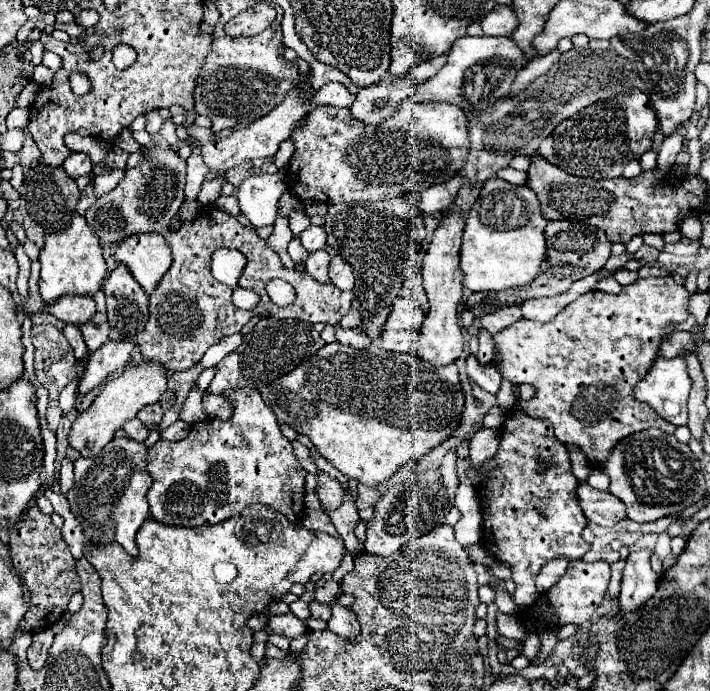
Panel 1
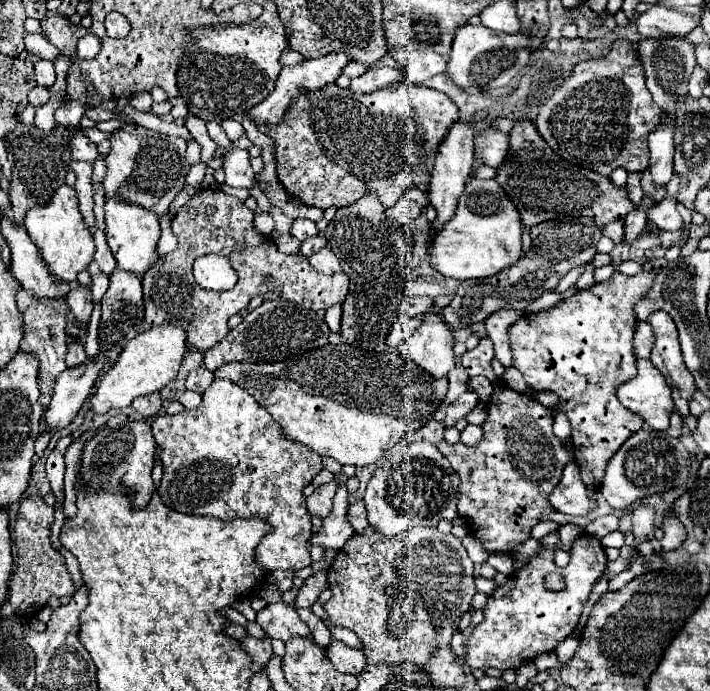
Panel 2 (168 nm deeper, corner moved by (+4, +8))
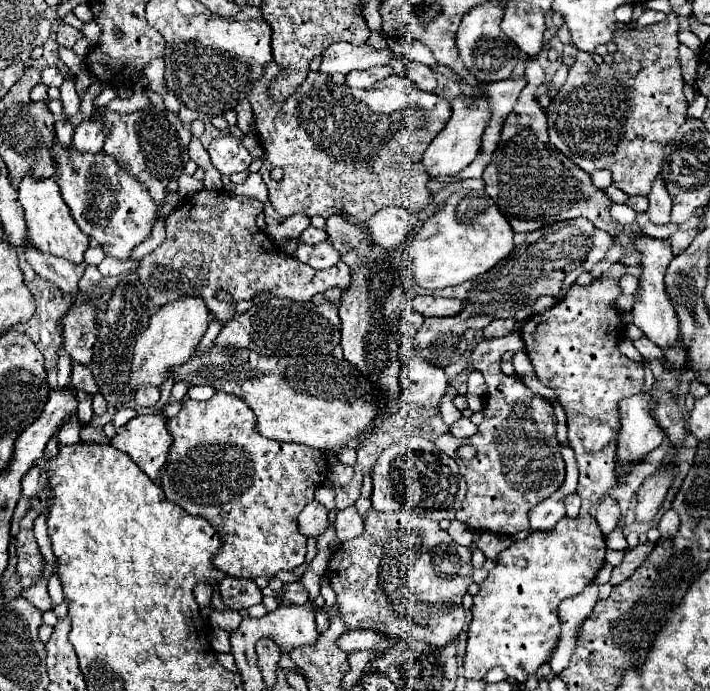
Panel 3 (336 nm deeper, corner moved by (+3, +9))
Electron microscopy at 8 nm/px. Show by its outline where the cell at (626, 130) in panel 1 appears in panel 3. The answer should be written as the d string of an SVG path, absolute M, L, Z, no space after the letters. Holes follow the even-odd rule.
M677 13L669 15L667 21L643 29L617 29L613 33L613 43L617 45L613 63L597 63L589 59L589 53L579 51L575 63L569 69L565 85L547 107L549 141L587 173L599 169L613 171L615 187L631 195L649 195L653 177L657 177L661 171L665 147L675 137L677 129L685 123L687 99L683 95L685 81L681 77L677 53L677 31Z

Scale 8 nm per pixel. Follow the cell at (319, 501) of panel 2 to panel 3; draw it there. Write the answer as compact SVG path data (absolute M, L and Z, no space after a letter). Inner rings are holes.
M311 501L305 505L305 509L299 513L299 529L301 533L305 533L307 537L317 537L325 531L329 519L327 519L327 509L325 505Z

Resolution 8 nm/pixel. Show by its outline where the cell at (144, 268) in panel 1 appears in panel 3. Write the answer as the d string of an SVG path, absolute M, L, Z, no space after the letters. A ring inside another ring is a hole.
M57 143L53 145L53 157L57 161L61 195L69 205L75 223L85 235L101 243L105 255L127 261L131 251L151 235L157 221L157 203L139 181L129 177L129 173L121 173L107 153L75 153L75 149Z

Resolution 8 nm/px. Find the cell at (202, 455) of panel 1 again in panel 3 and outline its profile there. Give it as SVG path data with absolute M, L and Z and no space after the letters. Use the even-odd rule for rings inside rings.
M217 391L209 401L187 401L179 415L167 419L173 443L167 463L161 469L161 489L165 497L191 515L201 515L219 531L223 549L213 563L231 577L273 577L279 571L293 571L305 561L307 537L299 531L297 517L313 501L313 491L327 477L325 453L307 445L289 445L257 433L257 417L249 405L231 393Z

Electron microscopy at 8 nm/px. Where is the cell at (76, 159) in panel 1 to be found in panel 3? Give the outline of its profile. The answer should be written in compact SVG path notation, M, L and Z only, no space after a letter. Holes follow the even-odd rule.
M85 119L75 127L73 145L79 153L101 153L103 151L105 133L101 131L101 123L95 119Z

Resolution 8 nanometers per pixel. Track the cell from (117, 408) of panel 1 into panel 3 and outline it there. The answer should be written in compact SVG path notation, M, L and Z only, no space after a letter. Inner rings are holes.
M185 297L181 301L161 307L155 315L151 315L147 329L135 343L129 387L131 389L139 389L141 385L161 387L171 377L173 367L179 367L191 359L207 325L209 325L209 311L201 297Z

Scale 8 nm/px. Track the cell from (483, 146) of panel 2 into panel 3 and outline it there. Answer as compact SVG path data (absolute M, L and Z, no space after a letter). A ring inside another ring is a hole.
M435 61L431 63L431 69L433 71L437 71L437 73L441 73L443 77L447 77L447 79L451 79L451 81L455 81L457 85L459 85L459 89L461 89L461 93L465 93L469 99L475 99L475 97L483 97L487 103L489 103L489 109L491 109L491 117L489 117L489 121L487 121L487 127L485 127L485 131L483 131L483 137L481 137L481 145L479 145L479 153L477 153L477 157L457 175L459 179L467 179L467 177L481 177L483 175L483 171L485 171L485 167L489 165L489 161L493 159L493 153L495 153L495 149L497 149L497 143L499 143L499 133L501 133L501 129L503 129L503 123L505 123L505 117L511 113L511 109L513 109L513 105L517 103L517 97L519 97L519 93L523 91L523 87L525 87L525 79L517 79L517 81L513 81L513 79L505 79L505 81L495 81L495 83L479 83L479 81L473 81L473 83L467 83L465 79L461 79L455 71L451 71L449 67L445 67L445 65L437 65Z

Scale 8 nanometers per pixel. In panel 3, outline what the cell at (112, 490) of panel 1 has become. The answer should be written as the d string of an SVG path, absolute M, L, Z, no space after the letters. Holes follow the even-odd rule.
M137 415L117 429L109 445L127 453L135 465L159 485L159 471L165 465L171 441L163 415Z

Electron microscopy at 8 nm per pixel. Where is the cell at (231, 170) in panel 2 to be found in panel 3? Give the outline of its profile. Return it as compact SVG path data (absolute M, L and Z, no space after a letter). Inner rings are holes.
M223 135L217 137L211 145L209 145L209 155L211 155L211 163L213 167L223 173L223 175L233 175L233 173L241 173L241 171L249 171L249 165L253 163L253 157L249 155L249 151L243 147L241 139L233 137L233 135Z

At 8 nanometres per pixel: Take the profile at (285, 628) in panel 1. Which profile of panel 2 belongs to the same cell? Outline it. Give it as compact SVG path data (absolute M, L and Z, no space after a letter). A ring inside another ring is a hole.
M276 602L262 608L256 616L256 624L268 634L268 638L278 638L282 642L288 642L294 636L312 636L310 628L300 620L296 608L286 602Z

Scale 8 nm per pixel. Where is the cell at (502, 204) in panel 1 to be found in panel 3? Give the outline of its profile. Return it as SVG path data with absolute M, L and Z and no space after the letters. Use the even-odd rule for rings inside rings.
M461 189L453 193L445 209L423 223L407 241L405 261L411 263L411 277L423 289L443 289L475 279L495 267L515 249L513 229L489 195Z

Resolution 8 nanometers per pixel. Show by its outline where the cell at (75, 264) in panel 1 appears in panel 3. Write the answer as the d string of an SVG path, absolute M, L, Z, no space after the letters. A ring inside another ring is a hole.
M31 173L25 175L23 181L19 183L19 203L23 207L25 221L29 227L29 241L33 241L33 245L37 245L39 251L69 259L71 263L83 261L83 253L89 247L89 237L77 227L75 219L71 217L71 211L61 197L61 189L55 177L45 181L35 181Z

